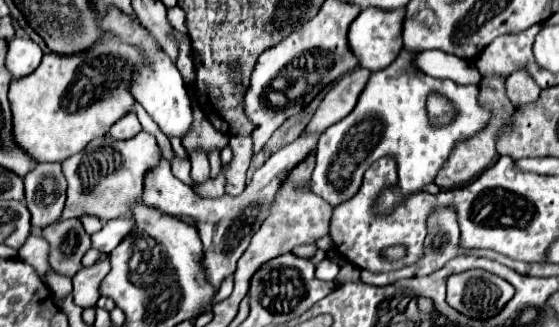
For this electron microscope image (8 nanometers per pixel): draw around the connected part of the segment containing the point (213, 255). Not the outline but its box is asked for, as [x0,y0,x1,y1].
[144,132,320,288]

